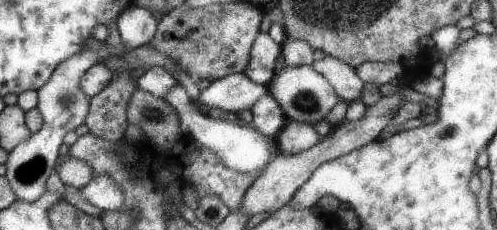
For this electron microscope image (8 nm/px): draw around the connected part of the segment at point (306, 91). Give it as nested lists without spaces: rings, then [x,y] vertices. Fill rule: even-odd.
[[[281,63],[274,79],[267,85],[267,92],[271,94],[289,122],[302,123],[303,125],[317,125],[326,119],[331,108],[339,103],[340,98],[335,92],[334,86],[318,72],[312,65],[289,66]]]

